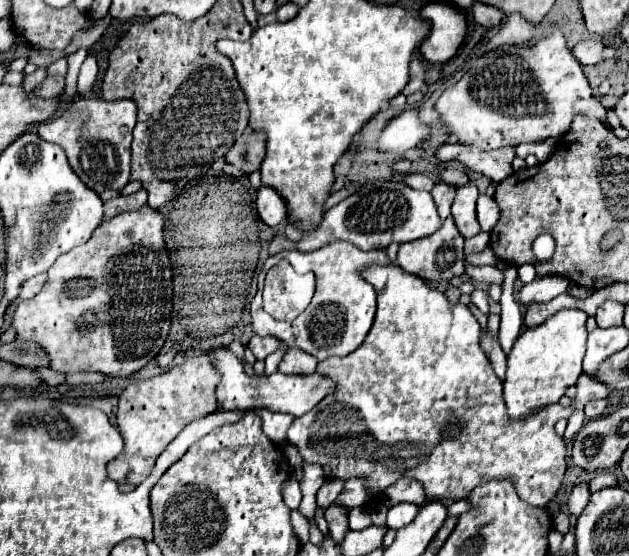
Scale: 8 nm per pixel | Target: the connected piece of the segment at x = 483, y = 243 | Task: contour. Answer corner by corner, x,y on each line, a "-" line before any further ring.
480,232
475,237
465,240
464,252
465,253
478,253
482,252
485,248
489,246
490,234
487,232

